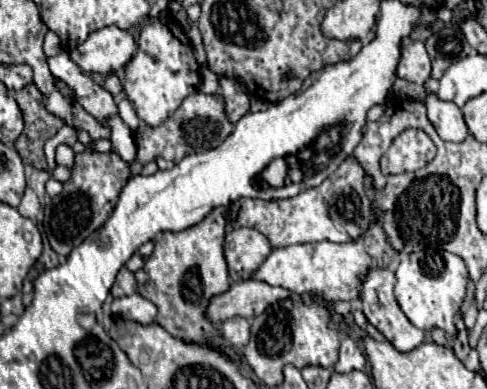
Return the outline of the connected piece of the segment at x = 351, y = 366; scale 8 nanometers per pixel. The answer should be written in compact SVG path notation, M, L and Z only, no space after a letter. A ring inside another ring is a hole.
M343 338L341 340L341 350L339 350L339 362L335 364L335 372L351 372L351 370L365 370L367 360L365 354L361 352L359 344L353 338Z

